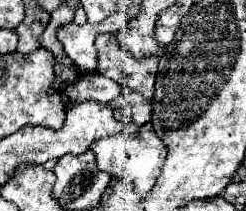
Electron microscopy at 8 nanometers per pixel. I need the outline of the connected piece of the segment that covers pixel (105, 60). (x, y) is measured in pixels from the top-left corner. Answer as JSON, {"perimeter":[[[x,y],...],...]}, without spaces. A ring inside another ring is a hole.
{"perimeter":[[[114,33],[98,35],[96,49],[98,49],[96,71],[100,75],[118,81],[126,89],[138,91],[144,99],[154,97],[154,79],[158,67],[156,57],[152,57],[152,61],[136,61]]]}

